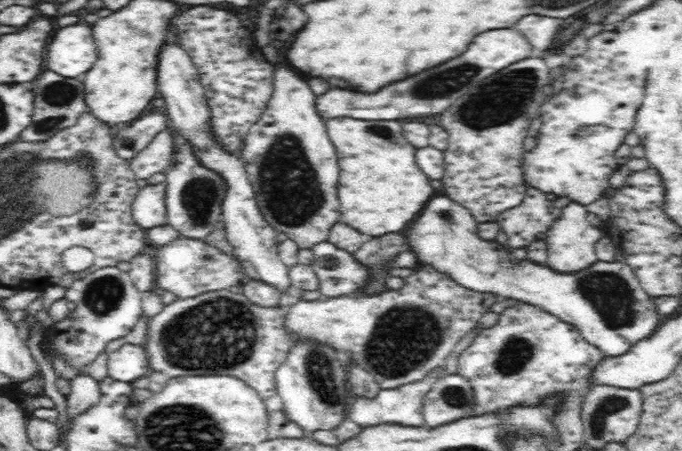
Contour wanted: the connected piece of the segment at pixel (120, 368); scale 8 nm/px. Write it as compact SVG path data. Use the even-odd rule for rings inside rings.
M124 343L116 352L108 354L107 358L108 378L132 382L150 374L149 358L143 345Z

